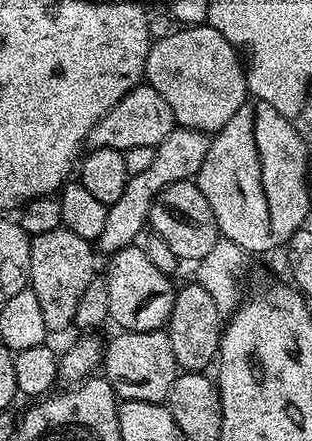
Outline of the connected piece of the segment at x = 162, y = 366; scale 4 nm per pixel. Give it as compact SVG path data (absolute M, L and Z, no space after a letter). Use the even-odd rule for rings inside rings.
M163 329L132 333L119 331L116 334L111 342L106 342L101 362L102 376L113 387L116 398L123 401L166 402L169 387L173 387L173 379L177 376L169 335Z

